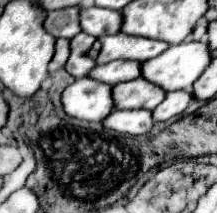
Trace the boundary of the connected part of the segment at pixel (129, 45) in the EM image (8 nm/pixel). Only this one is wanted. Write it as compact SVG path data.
M109 35L109 37L99 37L103 43L101 53L97 57L97 63L109 63L115 59L131 59L137 63L149 61L157 55L161 55L169 45L163 41L155 39L145 39L145 37L133 37L133 35Z

